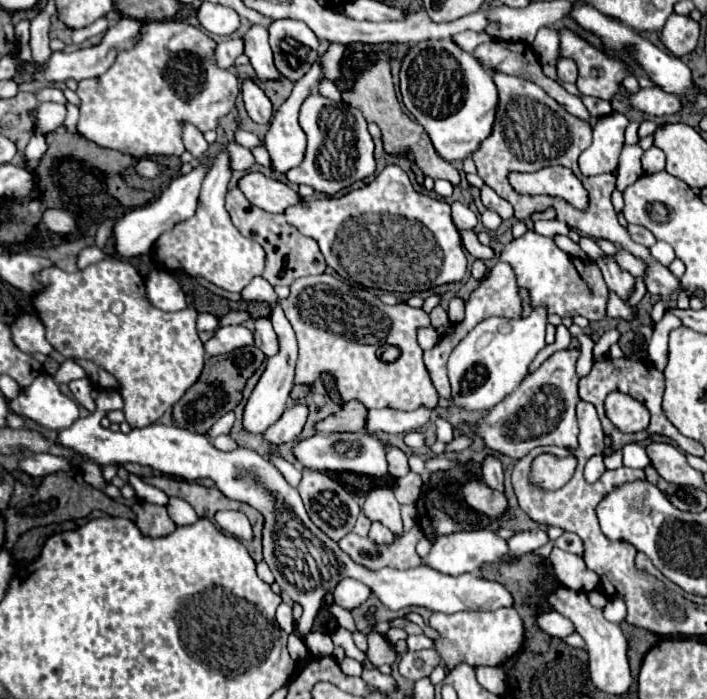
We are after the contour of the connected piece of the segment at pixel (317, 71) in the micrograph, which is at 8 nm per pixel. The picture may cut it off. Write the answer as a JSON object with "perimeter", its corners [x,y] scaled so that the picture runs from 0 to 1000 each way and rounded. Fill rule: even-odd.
{"perimeter":[[[451,54],[451,69],[448,69],[448,86],[440,92],[437,103],[431,109],[426,109],[420,117],[417,117],[417,126],[412,132],[412,137],[397,149],[397,155],[389,160],[386,172],[383,172],[383,180],[380,180],[380,189],[372,200],[380,223],[383,223],[383,240],[389,246],[406,246],[409,240],[417,240],[420,235],[426,235],[429,223],[431,223],[431,189],[426,189],[426,180],[420,175],[420,163],[423,163],[423,152],[426,146],[431,143],[431,137],[437,137],[440,132],[446,132],[446,123],[448,123],[448,112],[454,109],[457,103],[457,94],[454,94],[454,83],[457,77],[463,74],[465,69],[465,60]]]}

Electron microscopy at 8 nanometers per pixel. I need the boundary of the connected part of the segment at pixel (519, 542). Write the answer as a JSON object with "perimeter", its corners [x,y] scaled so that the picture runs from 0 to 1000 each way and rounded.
{"perimeter":[[[743,758],[743,761],[731,761],[726,770],[720,770],[720,795],[714,795],[714,801],[726,801],[728,795],[740,795],[748,793],[751,787],[774,778],[777,770],[768,758]]]}

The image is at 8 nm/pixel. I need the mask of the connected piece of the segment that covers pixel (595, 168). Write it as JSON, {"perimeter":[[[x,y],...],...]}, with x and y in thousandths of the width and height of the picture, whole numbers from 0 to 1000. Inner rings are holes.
{"perimeter":[[[881,163],[850,166],[839,180],[839,206],[819,223],[819,240],[827,252],[867,246],[881,212],[881,189],[890,172]]]}

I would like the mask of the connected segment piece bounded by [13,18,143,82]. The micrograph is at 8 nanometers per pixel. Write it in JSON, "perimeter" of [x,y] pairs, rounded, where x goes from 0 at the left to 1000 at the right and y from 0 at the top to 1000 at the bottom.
{"perimeter":[[[168,26],[151,46],[149,52],[143,54],[140,63],[132,63],[126,69],[112,69],[100,77],[95,74],[75,74],[72,83],[69,83],[69,92],[61,103],[44,109],[44,106],[30,106],[30,109],[18,109],[21,117],[41,117],[41,114],[52,114],[52,117],[92,117],[95,112],[103,112],[103,114],[115,114],[115,112],[132,112],[132,109],[140,109],[146,106],[160,89],[163,89],[163,80],[174,72],[185,72],[194,66],[194,60],[199,57],[199,40],[202,40],[202,31],[197,29],[188,29],[188,26]]]}

